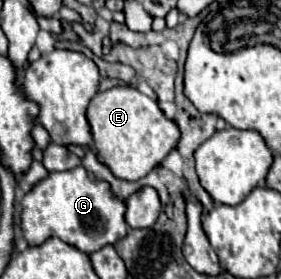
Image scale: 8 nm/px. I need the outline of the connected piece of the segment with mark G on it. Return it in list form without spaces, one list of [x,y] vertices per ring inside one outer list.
[[[79,165],[69,171],[49,173],[47,179],[33,187],[33,191],[23,195],[19,229],[29,245],[41,245],[49,237],[59,237],[83,253],[93,253],[127,233],[123,215],[125,205],[113,197],[109,185],[105,181],[93,181],[93,177]]]

